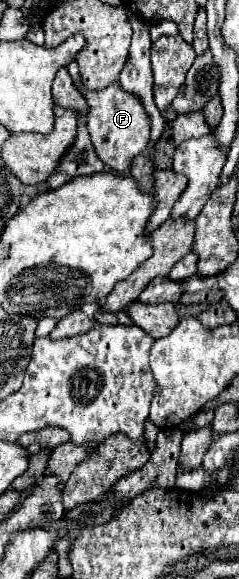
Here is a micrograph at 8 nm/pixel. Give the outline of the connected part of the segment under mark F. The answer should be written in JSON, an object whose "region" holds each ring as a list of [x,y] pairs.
{"region":[[[75,62],[69,64],[69,74],[73,78],[73,86],[85,96],[87,106],[89,106],[89,120],[87,120],[87,130],[91,136],[91,142],[95,146],[97,156],[103,160],[103,164],[107,164],[113,172],[127,172],[127,168],[131,166],[131,160],[141,154],[147,144],[149,144],[149,114],[145,112],[145,108],[141,108],[141,102],[137,100],[137,96],[129,96],[129,92],[121,90],[119,84],[109,84],[103,90],[91,92],[85,90],[79,82],[79,68]]]}

